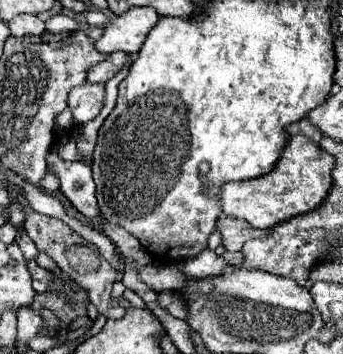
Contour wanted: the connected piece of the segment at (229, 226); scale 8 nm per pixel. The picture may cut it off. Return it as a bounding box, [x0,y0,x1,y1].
[218,215,268,251]

